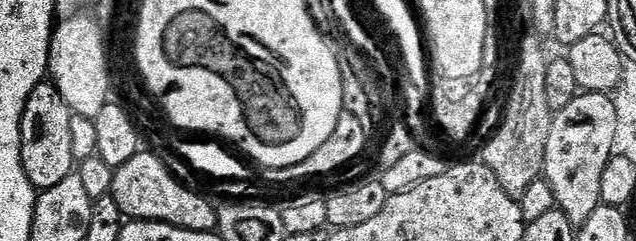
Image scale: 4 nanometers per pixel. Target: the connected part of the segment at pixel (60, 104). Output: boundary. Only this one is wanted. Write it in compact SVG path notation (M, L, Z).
M54 83L33 87L33 95L29 95L29 103L25 103L21 119L21 163L29 183L36 190L57 187L61 179L72 176L74 169L71 168L76 168L69 128L72 116L69 103L65 103L61 91Z

